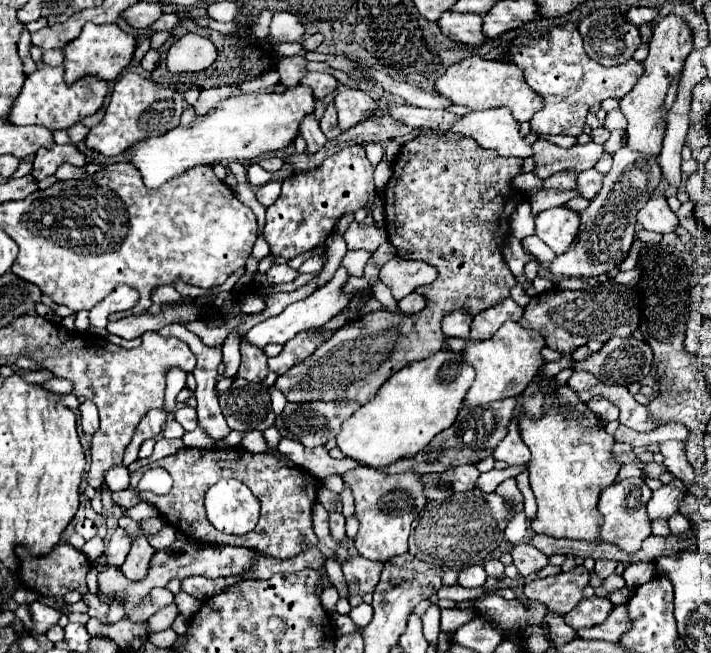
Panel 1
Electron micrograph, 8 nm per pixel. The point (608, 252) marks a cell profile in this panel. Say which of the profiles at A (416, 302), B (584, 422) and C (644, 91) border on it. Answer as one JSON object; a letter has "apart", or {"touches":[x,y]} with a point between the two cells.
{"A":"apart","B":"apart","C":{"touches":[639,151]}}

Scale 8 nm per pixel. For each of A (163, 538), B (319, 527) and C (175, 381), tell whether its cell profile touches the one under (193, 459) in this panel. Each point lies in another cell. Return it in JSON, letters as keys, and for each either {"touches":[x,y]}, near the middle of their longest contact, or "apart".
{"A":{"touches":[171,526]},"B":{"touches":[312,522]},"C":"apart"}

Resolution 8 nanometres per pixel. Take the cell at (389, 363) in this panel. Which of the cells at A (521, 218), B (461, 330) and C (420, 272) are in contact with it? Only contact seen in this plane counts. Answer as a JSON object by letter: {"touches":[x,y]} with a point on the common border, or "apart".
{"A":{"touches":[512,214]},"B":{"touches":[449,313]},"C":{"touches":[426,263]}}

